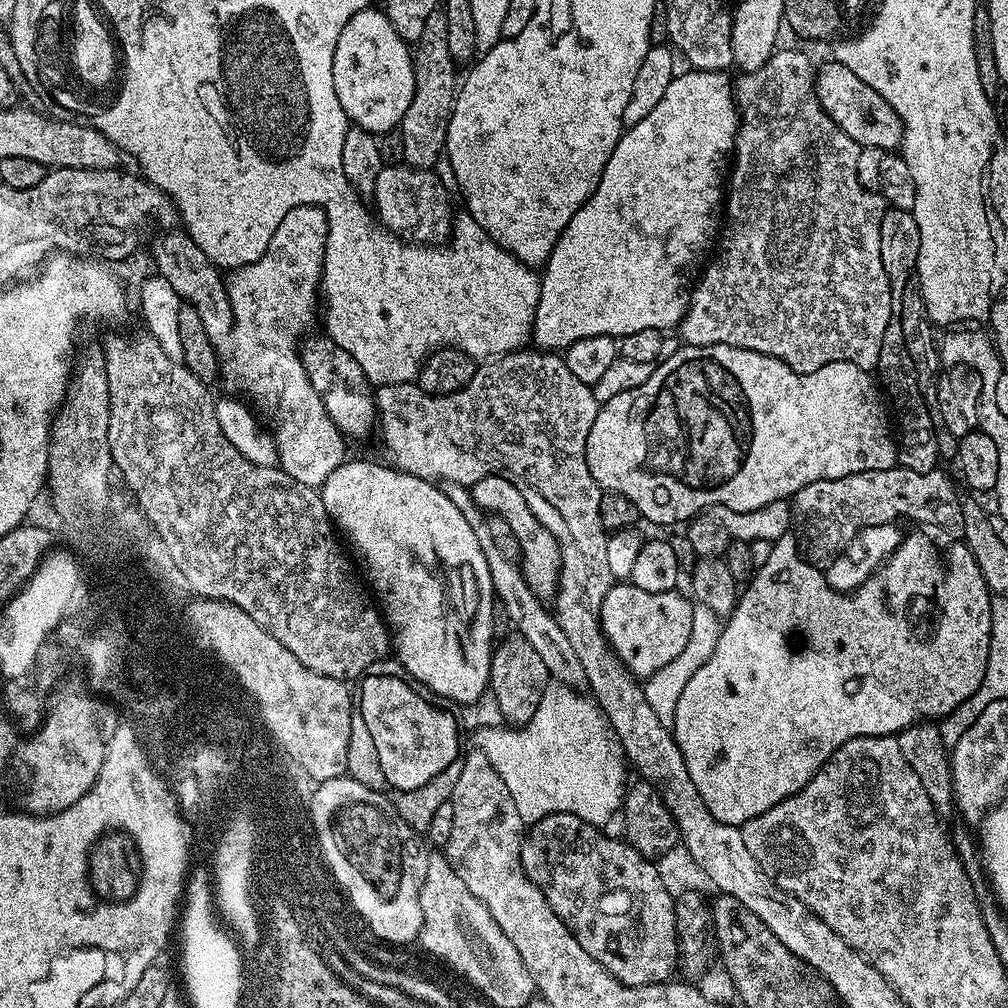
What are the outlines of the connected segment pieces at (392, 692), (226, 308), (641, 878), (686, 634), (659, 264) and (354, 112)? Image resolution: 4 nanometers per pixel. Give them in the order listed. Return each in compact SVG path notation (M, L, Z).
M392 658L377 660L359 677L358 687L364 692L364 716L368 719L368 728L374 730L373 739L376 740L383 766L392 780L412 780L412 784L421 785L422 781L434 777L450 764L447 754L440 751L443 748L449 748L452 752L459 750L460 738L456 734L456 720L446 709L439 708L444 706L434 702L423 687L413 683L399 662Z
M187 231L168 232L156 240L152 248L155 271L180 295L185 305L193 307L202 318L203 329L215 346L225 343L232 335L232 307L228 301L228 286L221 269L188 236Z
M555 812L535 820L520 841L520 865L546 898L558 918L578 938L578 946L590 954L618 982L626 986L662 984L678 964L676 902L657 876L657 865L631 848L623 839L607 836L597 825L574 814Z
M630 582L613 583L600 607L600 629L608 639L608 647L633 676L652 676L682 654L690 638L693 606L685 596L680 590L650 594L650 590L638 590Z
M687 71L681 76L680 73L673 75L670 86L666 86L666 94L662 94L658 106L654 106L654 110L650 110L650 114L646 114L646 118L642 118L642 122L638 122L621 135L618 146L614 146L614 154L610 154L610 158L602 170L602 178L598 182L598 186L590 194L588 201L576 211L574 218L570 218L570 222L566 226L566 230L562 230L547 264L543 265L540 276L540 297L531 334L534 344L536 340L535 347L537 349L563 350L570 347L575 340L585 340L595 336L619 338L626 334L635 334L637 330L650 330L651 328L672 330L683 320L688 309L690 293L694 287L694 277L701 265L705 263L710 249L717 243L718 233L722 227L722 209L726 199L726 173L729 171L730 157L736 147L736 129L738 127L734 84L730 76L728 80L729 73L727 71Z
M379 7L363 8L342 26L342 34L338 34L338 46L334 46L334 94L338 94L338 102L342 102L342 110L347 114L349 121L355 127L373 134L391 132L399 125L401 118L406 114L406 106L410 106L410 98L414 98L414 70L412 69L412 52L409 41L402 39L398 30L390 26L390 18Z

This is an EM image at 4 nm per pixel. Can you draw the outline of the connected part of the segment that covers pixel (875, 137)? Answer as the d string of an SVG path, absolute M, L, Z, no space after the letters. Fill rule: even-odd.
M831 62L816 73L816 97L826 110L828 117L835 122L861 148L883 148L896 150L904 139L904 127L896 111L874 90L874 86L866 86L850 66L843 62Z

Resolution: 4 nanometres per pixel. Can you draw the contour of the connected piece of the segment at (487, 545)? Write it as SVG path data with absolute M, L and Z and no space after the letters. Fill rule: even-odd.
M487 517L476 520L476 524L471 524L470 528L474 531L474 536L478 541L478 546L482 554L486 557L486 564L490 571L491 586L493 595L502 601L509 613L513 629L526 638L526 642L533 647L540 655L542 662L545 663L549 677L557 683L562 683L568 687L583 687L587 680L582 664L579 662L574 650L571 649L570 642L567 641L566 634L558 626L555 615L548 609L544 608L543 601L538 599L533 591L530 590L529 584L524 580L524 573L521 572L519 565L503 557L498 548L491 541L491 535L487 532Z

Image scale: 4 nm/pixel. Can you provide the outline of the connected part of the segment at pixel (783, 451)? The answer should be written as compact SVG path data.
M684 344L677 347L674 354L663 357L657 363L650 378L646 378L642 386L626 390L622 394L614 394L614 398L601 403L598 418L594 418L594 426L590 426L590 438L586 438L586 462L590 466L590 474L594 474L604 492L617 492L630 498L630 502L634 502L634 506L640 511L641 517L652 524L680 526L705 510L715 508L729 508L735 512L758 510L762 506L770 506L770 502L787 501L795 496L798 490L802 490L802 486L810 486L810 482L846 478L846 474L862 474L870 470L890 470L897 467L894 428L885 405L884 408L880 405L880 396L882 400L882 392L873 373L850 362L830 362L813 372L795 372L778 358L758 354L754 350L721 344Z

